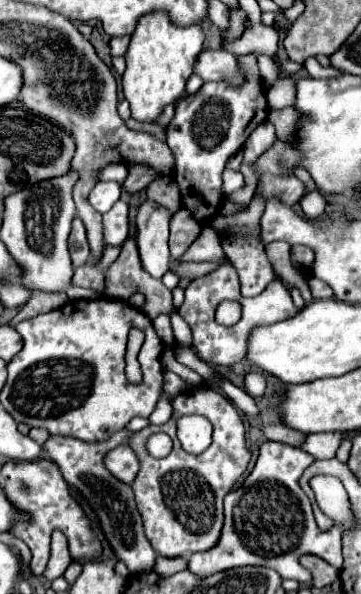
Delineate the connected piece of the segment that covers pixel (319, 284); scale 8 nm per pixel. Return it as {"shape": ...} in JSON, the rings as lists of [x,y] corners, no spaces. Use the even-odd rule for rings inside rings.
{"shape":[[[311,276],[308,279],[308,285],[310,287],[313,298],[314,299],[331,298],[333,296],[332,289],[326,283],[317,279],[318,278],[316,278],[315,276]]]}

